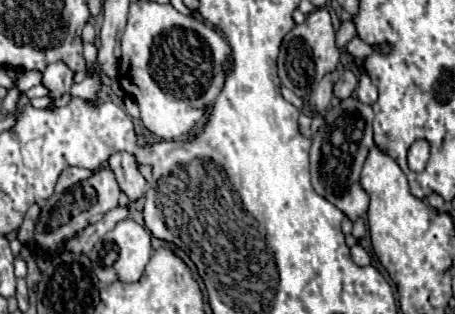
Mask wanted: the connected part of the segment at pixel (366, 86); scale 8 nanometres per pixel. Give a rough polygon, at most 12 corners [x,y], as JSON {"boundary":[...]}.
{"boundary":[[368,74],[360,76],[356,96],[364,104],[376,102],[378,90]]}

